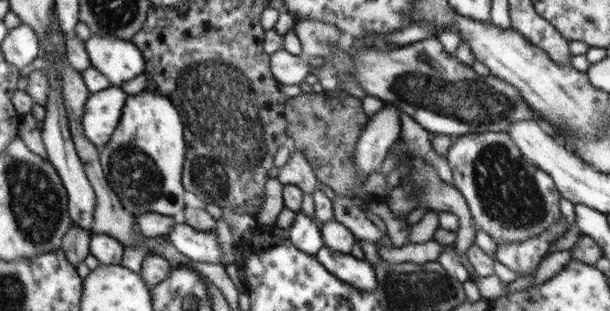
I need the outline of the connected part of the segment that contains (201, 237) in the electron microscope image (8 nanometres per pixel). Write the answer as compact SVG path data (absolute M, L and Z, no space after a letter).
M179 218L168 237L174 247L194 261L222 264L222 247L216 232L201 232Z

